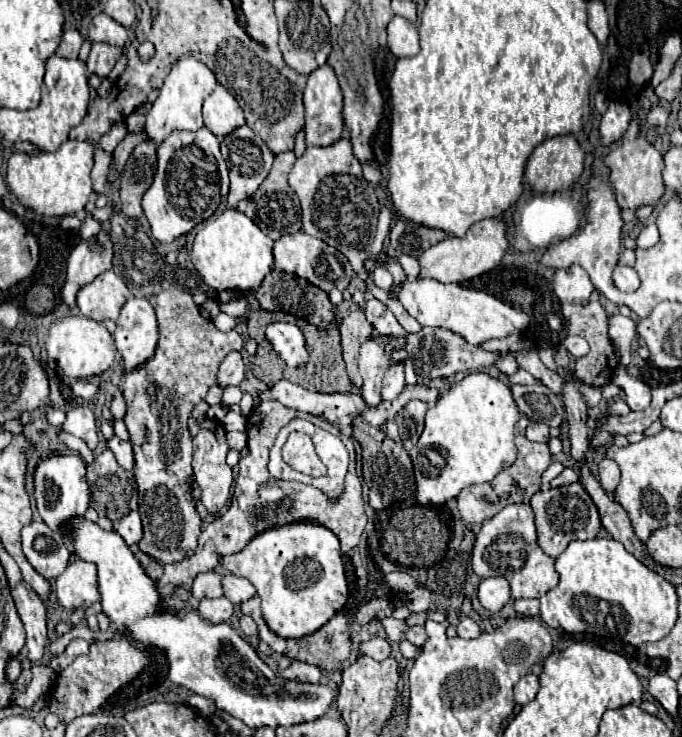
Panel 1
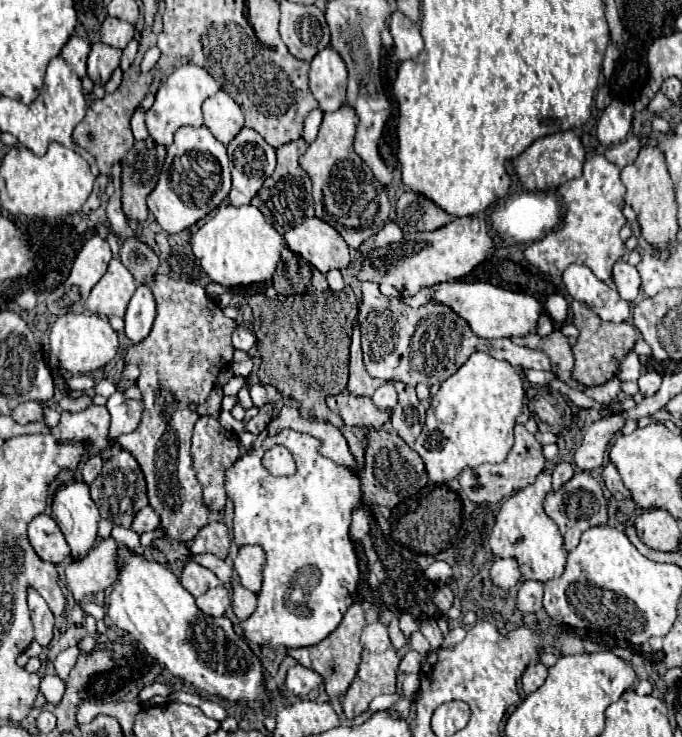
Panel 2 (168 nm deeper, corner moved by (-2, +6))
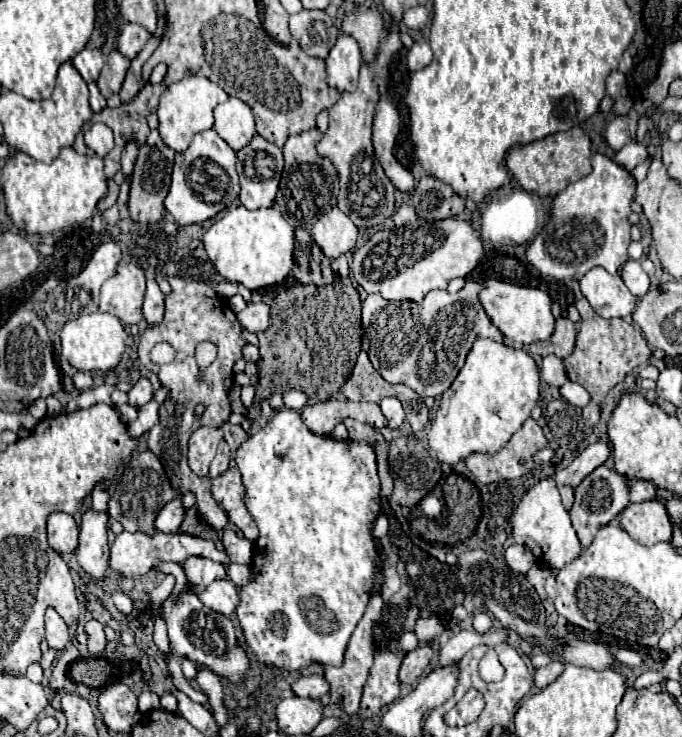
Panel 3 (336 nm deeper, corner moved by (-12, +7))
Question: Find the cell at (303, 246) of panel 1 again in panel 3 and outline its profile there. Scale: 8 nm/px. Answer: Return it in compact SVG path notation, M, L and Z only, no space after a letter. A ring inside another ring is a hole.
M334 207L312 225L310 235L328 259L336 259L356 249L358 229L356 225L352 225L348 215L340 213L340 209Z

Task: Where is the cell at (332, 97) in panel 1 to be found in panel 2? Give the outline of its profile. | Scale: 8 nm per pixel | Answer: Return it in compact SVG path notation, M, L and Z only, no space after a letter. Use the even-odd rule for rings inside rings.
M326 46L310 62L310 90L320 104L322 112L334 112L344 104L348 70L342 56Z

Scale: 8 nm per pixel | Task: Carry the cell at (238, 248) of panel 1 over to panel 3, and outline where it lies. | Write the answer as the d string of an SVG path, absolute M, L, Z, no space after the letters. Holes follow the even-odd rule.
M242 205L230 207L226 215L204 233L202 241L216 271L226 281L240 283L250 291L282 283L294 265L294 229L272 207L256 211L250 211Z

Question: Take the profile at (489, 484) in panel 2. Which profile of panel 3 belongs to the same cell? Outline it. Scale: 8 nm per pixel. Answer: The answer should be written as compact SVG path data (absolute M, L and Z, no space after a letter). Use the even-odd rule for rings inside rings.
M526 419L522 429L512 437L512 441L508 441L508 445L496 453L496 455L482 455L482 453L472 453L472 457L468 457L466 467L470 469L470 473L474 475L476 481L490 485L490 483L500 483L500 481L516 481L526 473L532 473L538 463L534 461L534 453L542 451L548 447L548 439L544 437L542 429L538 427L538 423L534 419Z

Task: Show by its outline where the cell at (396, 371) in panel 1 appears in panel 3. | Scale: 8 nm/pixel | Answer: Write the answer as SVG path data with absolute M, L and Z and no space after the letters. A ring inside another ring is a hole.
M384 397L380 401L380 407L382 407L382 413L388 419L390 429L396 429L396 427L402 425L402 421L404 421L404 409L402 409L402 403L396 397Z

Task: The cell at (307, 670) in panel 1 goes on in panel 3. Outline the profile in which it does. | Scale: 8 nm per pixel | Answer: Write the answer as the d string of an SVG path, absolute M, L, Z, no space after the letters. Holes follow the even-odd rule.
M308 675L308 677L300 677L292 683L292 691L298 697L310 697L310 699L320 699L322 695L328 693L328 683L324 677L318 675Z

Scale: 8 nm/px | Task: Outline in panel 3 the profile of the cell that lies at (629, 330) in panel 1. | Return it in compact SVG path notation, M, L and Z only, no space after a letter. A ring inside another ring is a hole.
M602 267L590 269L580 279L580 291L590 301L592 309L604 317L628 317L636 307L636 297L628 291L622 277L610 275Z

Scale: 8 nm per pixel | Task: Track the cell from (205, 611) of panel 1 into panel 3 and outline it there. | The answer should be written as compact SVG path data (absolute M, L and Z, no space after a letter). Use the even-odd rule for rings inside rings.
M230 579L214 581L198 597L200 597L200 601L206 607L210 607L210 609L214 609L214 611L218 611L222 615L232 615L234 609L236 609L236 605L238 605L238 601L240 601L238 599L238 589L236 589L236 585Z

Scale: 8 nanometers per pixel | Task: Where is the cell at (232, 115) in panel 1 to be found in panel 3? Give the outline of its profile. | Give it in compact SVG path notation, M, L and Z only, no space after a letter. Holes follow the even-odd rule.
M228 97L228 101L220 103L214 109L214 119L214 129L234 151L240 151L244 145L248 145L256 133L252 111L238 97Z

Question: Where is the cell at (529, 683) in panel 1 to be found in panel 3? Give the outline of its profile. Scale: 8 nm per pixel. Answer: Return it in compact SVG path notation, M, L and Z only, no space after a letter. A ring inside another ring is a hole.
M552 661L550 665L536 669L536 673L534 673L534 685L536 685L538 689L544 689L544 687L548 687L552 681L556 681L556 677L558 677L562 671L564 671L564 665L562 665L560 661Z

